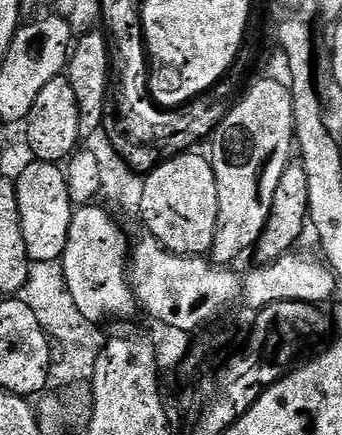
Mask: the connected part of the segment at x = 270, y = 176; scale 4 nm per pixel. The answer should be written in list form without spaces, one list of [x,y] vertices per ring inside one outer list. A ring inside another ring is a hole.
[[[261,77],[251,86],[246,96],[228,110],[226,117],[213,133],[213,140],[210,161],[216,174],[217,224],[210,258],[215,265],[230,266],[244,252],[249,249],[251,251],[257,245],[259,237],[266,228],[272,201],[276,196],[277,187],[280,186],[284,170],[292,162],[295,139],[290,89],[268,77]]]

